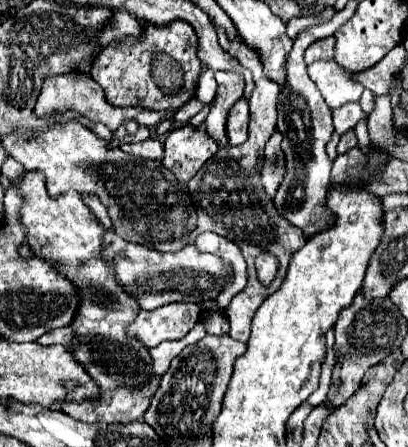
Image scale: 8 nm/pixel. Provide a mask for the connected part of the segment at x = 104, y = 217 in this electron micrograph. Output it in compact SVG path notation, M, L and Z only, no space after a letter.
M83 196L85 204L89 204L89 208L93 208L93 214L105 224L105 228L111 228L111 218L107 214L107 208L97 200L97 196Z

